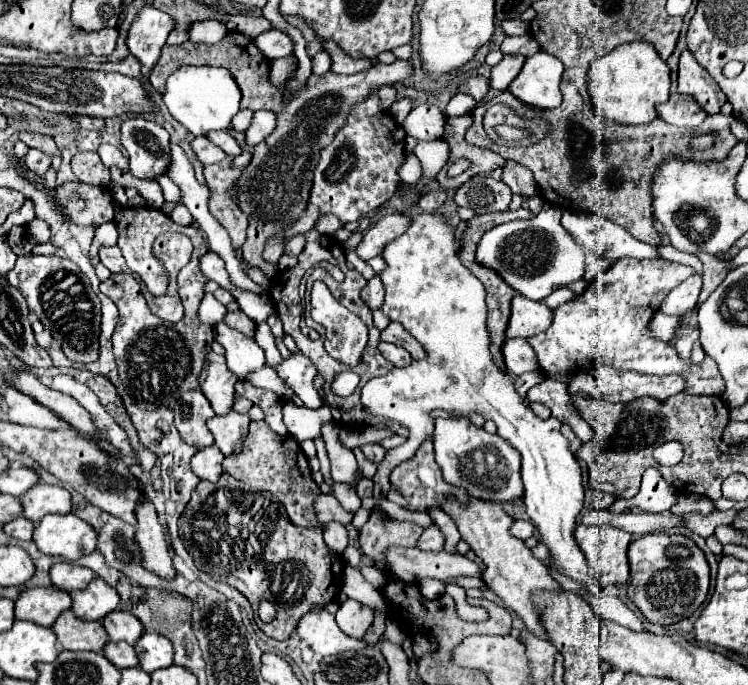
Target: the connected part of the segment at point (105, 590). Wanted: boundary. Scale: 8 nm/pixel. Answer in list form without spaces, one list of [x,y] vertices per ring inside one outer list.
[[[102,578],[92,580],[84,590],[72,590],[72,612],[82,620],[102,620],[118,608],[120,596]]]

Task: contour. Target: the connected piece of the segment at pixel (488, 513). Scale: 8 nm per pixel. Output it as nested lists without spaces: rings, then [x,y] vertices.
[[[448,498],[448,502],[444,502],[442,508],[454,520],[458,532],[462,534],[462,540],[468,542],[470,548],[476,552],[476,556],[486,564],[482,580],[488,584],[488,588],[496,596],[500,596],[502,602],[524,620],[524,624],[530,632],[534,632],[540,638],[546,638],[546,634],[540,626],[540,620],[538,620],[538,612],[530,602],[530,594],[536,588],[558,590],[560,584],[550,576],[544,562],[534,558],[532,550],[524,544],[524,540],[514,538],[510,534],[514,518],[504,510],[504,504],[502,502],[484,502],[480,498],[470,498],[468,504],[460,504],[460,502],[452,502],[452,498]]]

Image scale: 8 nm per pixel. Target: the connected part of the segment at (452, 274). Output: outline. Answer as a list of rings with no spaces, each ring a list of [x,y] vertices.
[[[418,214],[412,216],[412,226],[396,238],[390,246],[384,248],[382,252],[384,260],[388,262],[388,268],[384,274],[380,274],[384,288],[386,288],[386,298],[382,304],[382,312],[390,318],[400,322],[428,352],[426,360],[412,360],[410,366],[406,368],[394,368],[390,376],[380,376],[372,378],[366,382],[362,388],[362,404],[368,412],[380,418],[390,418],[396,420],[404,426],[410,428],[408,442],[397,448],[388,450],[382,462],[378,464],[378,472],[372,478],[374,480],[374,498],[384,498],[390,490],[390,472],[392,468],[398,466],[404,460],[412,458],[416,454],[418,446],[430,438],[432,434],[432,418],[430,412],[434,408],[442,408],[446,412],[454,410],[462,416],[468,416],[472,412],[484,414],[488,420],[494,420],[498,426],[498,434],[506,438],[522,456],[522,480],[524,480],[524,504],[526,504],[526,514],[530,520],[536,524],[540,532],[540,542],[550,546],[550,556],[554,558],[554,564],[560,566],[568,576],[574,580],[582,582],[584,588],[594,596],[600,592],[600,586],[592,582],[592,578],[586,574],[586,560],[582,550],[578,548],[574,540],[574,526],[576,526],[576,516],[580,514],[584,506],[584,486],[582,486],[582,470],[574,458],[574,454],[568,448],[568,440],[560,434],[560,420],[550,416],[548,420],[540,420],[534,416],[530,408],[524,406],[522,398],[516,394],[512,382],[514,376],[498,370],[492,362],[490,356],[490,340],[486,332],[486,304],[484,304],[484,286],[482,282],[472,276],[460,262],[458,258],[458,248],[456,248],[456,236],[454,228],[442,218],[434,214]]]

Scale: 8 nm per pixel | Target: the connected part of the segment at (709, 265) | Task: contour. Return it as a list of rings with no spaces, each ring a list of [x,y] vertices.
[[[703,251],[697,252],[695,255],[700,258],[704,267],[706,267],[702,275],[703,286],[699,296],[699,302],[697,302],[697,305],[700,306],[700,304],[704,303],[711,293],[722,283],[728,272],[728,267],[726,262],[722,262],[717,257]]]

